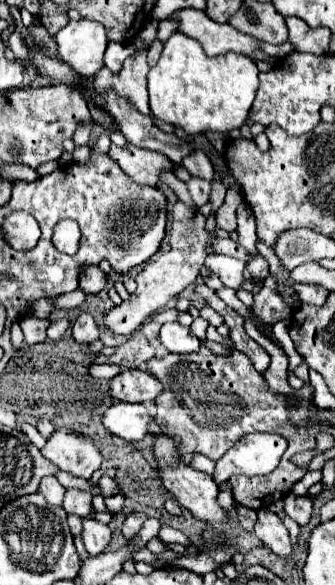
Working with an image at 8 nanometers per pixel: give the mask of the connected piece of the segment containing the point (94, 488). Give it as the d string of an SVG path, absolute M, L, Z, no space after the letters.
M58 471L56 473L56 477L58 477L58 481L66 487L66 489L88 489L90 493L92 493L92 497L96 497L96 495L102 495L102 489L100 489L100 485L94 485L92 481L86 481L86 479L78 479L78 477L74 477L74 475L70 475L70 473L64 473L64 471Z

